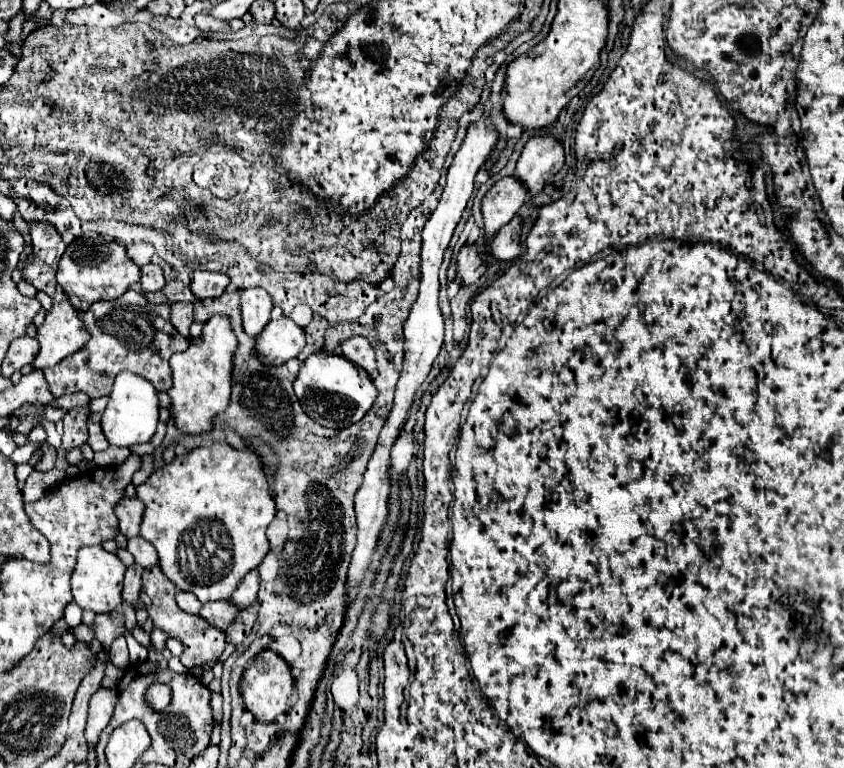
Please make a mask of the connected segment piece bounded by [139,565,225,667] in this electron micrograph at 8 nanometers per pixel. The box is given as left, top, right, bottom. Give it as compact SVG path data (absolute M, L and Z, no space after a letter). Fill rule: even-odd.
M157 565L153 567L145 567L143 577L141 577L141 601L147 607L149 619L161 627L169 637L177 637L183 641L185 651L183 651L183 665L185 667L197 667L201 663L207 661L215 661L223 649L225 649L225 635L223 631L217 631L215 627L211 627L205 619L201 619L199 615L189 615L185 611L181 611L177 607L175 601L175 585L171 585L171 581L167 581L167 577L163 577L161 569Z

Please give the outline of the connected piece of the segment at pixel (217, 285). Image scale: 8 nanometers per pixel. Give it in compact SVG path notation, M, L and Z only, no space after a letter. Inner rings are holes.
M197 271L197 273L193 273L193 277L191 277L191 291L193 291L193 295L195 295L199 301L221 297L227 285L229 285L229 277L223 275L223 273Z

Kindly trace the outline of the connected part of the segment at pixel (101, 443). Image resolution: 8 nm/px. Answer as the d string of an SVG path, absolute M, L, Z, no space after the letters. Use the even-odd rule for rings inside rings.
M89 421L87 427L89 427L87 445L89 445L93 451L105 451L109 445L107 445L107 439L103 437L101 429L99 429L99 421Z

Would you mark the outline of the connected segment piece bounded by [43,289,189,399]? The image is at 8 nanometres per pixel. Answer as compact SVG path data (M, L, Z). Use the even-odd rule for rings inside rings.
M127 291L113 301L97 301L87 311L79 311L79 317L87 325L89 341L83 349L59 361L59 365L43 369L49 389L55 397L83 391L91 399L111 393L111 385L117 373L131 371L147 379L157 391L171 387L169 357L187 349L189 339L183 337L169 321L169 305L153 305L141 293Z

